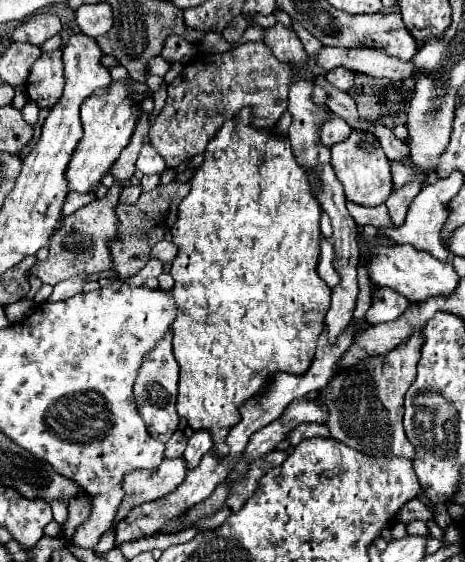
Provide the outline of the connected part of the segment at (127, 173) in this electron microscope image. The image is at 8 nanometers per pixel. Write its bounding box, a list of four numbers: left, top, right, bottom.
[110,113,148,181]

